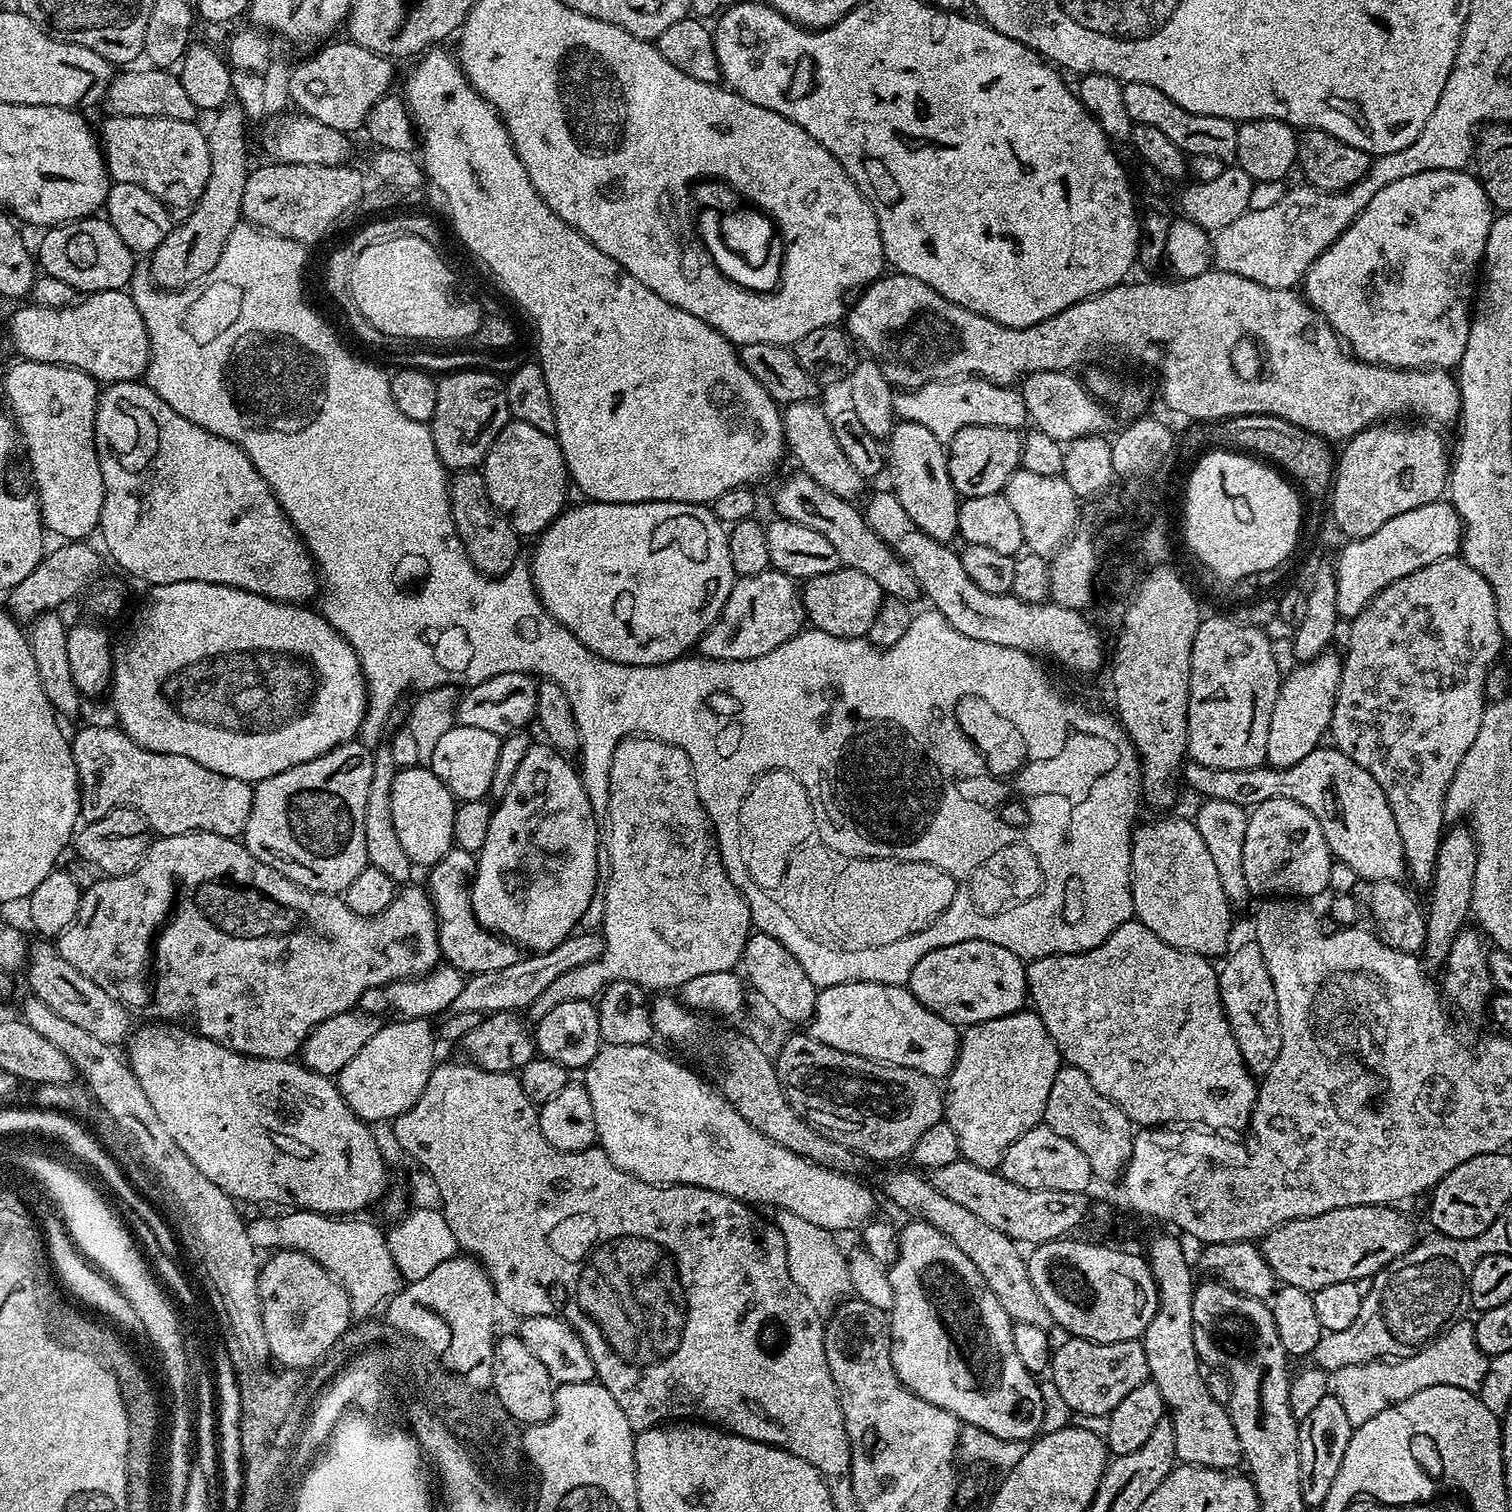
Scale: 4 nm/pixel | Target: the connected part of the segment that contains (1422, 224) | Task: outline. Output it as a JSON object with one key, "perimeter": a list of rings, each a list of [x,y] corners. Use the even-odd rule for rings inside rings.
{"perimeter":[[[1426,170],[1422,174],[1410,174],[1410,178],[1402,178],[1398,182],[1390,182],[1390,186],[1382,186],[1382,190],[1378,190],[1378,194],[1374,194],[1374,198],[1370,198],[1370,202],[1362,210],[1362,214],[1354,223],[1352,223],[1336,241],[1320,255],[1310,266],[1310,270],[1304,276],[1302,281],[1302,295],[1312,307],[1317,308],[1325,318],[1328,319],[1331,326],[1337,332],[1337,335],[1346,343],[1347,349],[1359,360],[1365,360],[1368,364],[1384,364],[1387,368],[1443,368],[1452,370],[1457,367],[1462,358],[1462,354],[1466,354],[1466,342],[1470,334],[1470,317],[1474,312],[1474,289],[1478,284],[1478,265],[1484,258],[1484,247],[1488,241],[1490,234],[1490,226],[1494,219],[1494,207],[1488,200],[1486,190],[1483,188],[1479,179],[1471,171],[1468,170]]]}

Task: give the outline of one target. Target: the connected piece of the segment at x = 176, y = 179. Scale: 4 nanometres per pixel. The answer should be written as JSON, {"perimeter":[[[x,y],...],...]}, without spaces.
{"perimeter":[[[108,116],[105,121],[105,124],[101,128],[98,128],[98,139],[104,150],[104,164],[108,167],[108,175],[115,183],[142,186],[142,190],[150,190],[150,194],[154,194],[154,198],[161,200],[170,210],[177,210],[176,208],[191,210],[196,205],[198,198],[202,194],[202,190],[206,190],[206,178],[210,178],[208,138],[205,129],[203,127],[199,128],[199,123],[190,120],[171,120],[170,118],[162,118],[161,116]]]}

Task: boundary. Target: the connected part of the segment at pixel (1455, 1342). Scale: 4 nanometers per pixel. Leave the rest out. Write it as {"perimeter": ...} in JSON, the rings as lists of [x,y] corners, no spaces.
{"perimeter":[[[1471,1323],[1454,1325],[1444,1336],[1439,1336],[1416,1356],[1393,1359],[1391,1362],[1348,1365],[1334,1372],[1334,1394],[1346,1410],[1346,1418],[1355,1426],[1370,1422],[1374,1414],[1382,1414],[1399,1400],[1426,1390],[1426,1386],[1458,1386],[1467,1392],[1479,1393],[1488,1373],[1489,1357],[1476,1341],[1476,1330]]]}

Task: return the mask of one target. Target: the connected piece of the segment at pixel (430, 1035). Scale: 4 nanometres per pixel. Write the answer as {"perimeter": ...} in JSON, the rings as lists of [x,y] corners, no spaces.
{"perimeter":[[[427,1018],[396,1021],[381,1025],[377,1034],[336,1076],[343,1100],[367,1124],[391,1121],[412,1108],[421,1097],[436,1065],[436,1030],[433,1023]]]}

